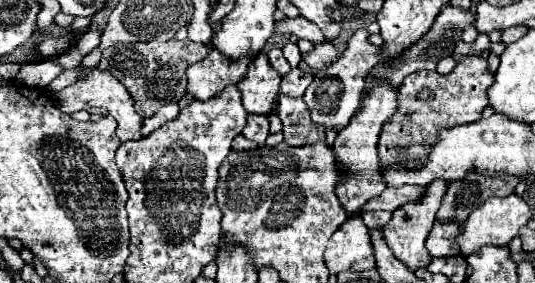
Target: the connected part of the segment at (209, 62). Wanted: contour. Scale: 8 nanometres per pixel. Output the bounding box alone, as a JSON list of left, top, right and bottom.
[186,48,250,100]

